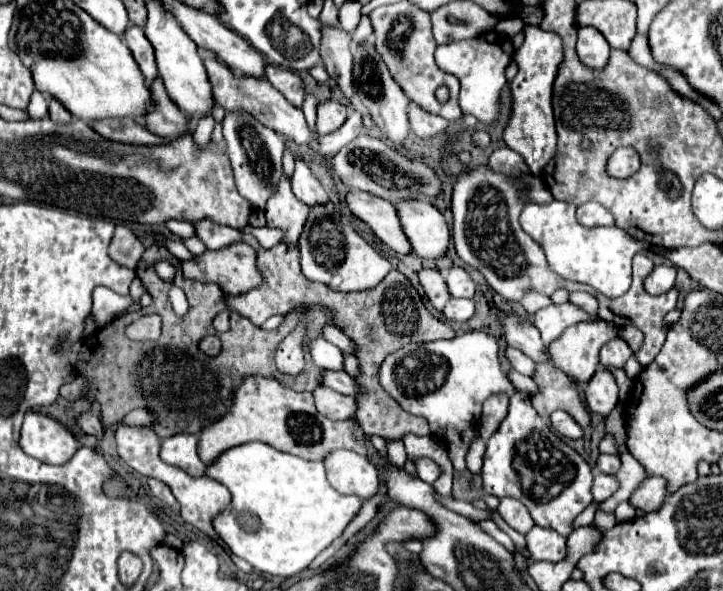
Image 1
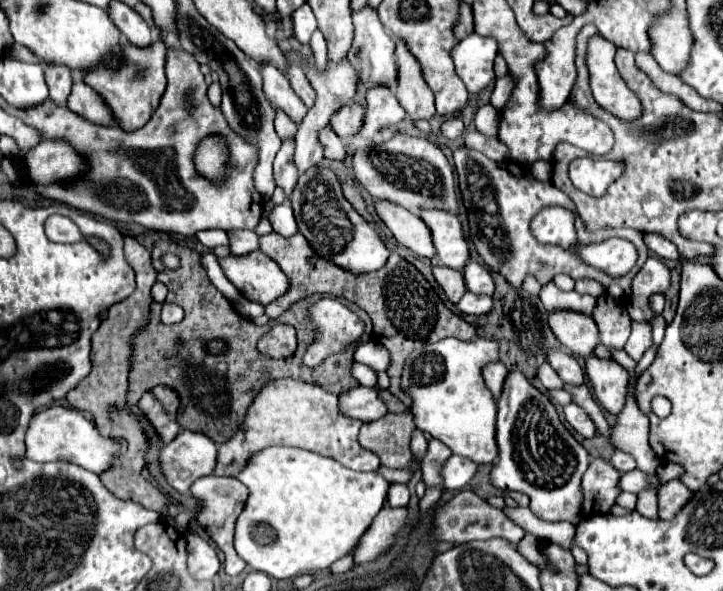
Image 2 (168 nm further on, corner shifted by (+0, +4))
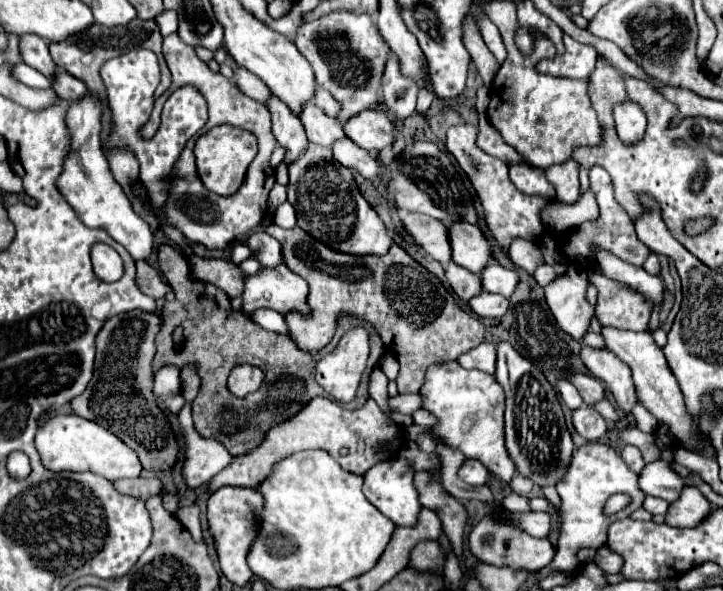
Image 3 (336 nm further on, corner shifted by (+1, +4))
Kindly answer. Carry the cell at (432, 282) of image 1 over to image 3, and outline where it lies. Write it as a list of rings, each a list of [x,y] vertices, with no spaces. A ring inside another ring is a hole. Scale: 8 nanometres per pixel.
[[[448,263],[446,267],[446,279],[450,283],[450,287],[454,289],[454,293],[458,297],[462,297],[464,301],[476,297],[482,291],[482,279],[480,275],[474,275],[472,271],[456,265],[456,263]]]

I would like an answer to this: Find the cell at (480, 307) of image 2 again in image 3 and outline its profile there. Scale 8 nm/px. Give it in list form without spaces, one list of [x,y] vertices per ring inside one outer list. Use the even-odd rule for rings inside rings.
[[[482,291],[468,303],[480,317],[502,317],[508,311],[508,299],[504,295],[494,295],[488,291]]]

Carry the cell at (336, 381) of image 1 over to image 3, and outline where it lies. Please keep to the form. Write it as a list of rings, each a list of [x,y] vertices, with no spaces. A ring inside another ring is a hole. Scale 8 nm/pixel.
[[[426,409],[416,411],[416,413],[412,415],[412,419],[414,419],[414,423],[416,423],[416,425],[428,427],[428,429],[432,429],[432,427],[438,423],[438,419],[436,419],[436,417],[434,417],[430,411],[426,411]]]

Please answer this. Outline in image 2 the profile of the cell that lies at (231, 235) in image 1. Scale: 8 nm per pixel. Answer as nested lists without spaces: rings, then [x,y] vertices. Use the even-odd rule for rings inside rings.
[[[227,231],[229,235],[229,251],[233,255],[247,255],[259,249],[259,237],[253,231]]]

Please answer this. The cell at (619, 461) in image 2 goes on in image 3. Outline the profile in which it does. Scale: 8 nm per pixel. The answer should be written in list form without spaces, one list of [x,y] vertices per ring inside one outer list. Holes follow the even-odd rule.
[[[624,445],[624,449],[622,449],[622,459],[626,461],[626,465],[634,471],[634,473],[640,473],[642,469],[644,469],[644,459],[642,459],[642,453],[634,447],[634,445]]]

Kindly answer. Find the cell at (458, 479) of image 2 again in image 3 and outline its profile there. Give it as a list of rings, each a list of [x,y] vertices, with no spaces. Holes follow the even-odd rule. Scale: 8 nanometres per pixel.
[[[468,459],[460,471],[458,471],[458,477],[470,485],[484,485],[486,483],[486,477],[488,477],[488,471],[486,467],[482,467],[482,463],[478,463],[476,459]]]

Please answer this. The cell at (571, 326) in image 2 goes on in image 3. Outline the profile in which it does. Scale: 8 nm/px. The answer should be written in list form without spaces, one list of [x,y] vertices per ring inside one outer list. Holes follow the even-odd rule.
[[[568,267],[564,275],[558,275],[552,283],[544,287],[546,303],[556,317],[558,325],[572,335],[582,339],[590,327],[590,317],[594,307],[586,301],[588,275],[584,267]]]

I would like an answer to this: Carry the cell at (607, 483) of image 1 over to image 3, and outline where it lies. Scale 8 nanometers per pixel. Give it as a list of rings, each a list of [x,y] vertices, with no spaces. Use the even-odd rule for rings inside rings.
[[[670,449],[662,453],[662,463],[648,463],[644,467],[644,471],[640,473],[640,485],[642,491],[646,491],[646,495],[662,497],[668,503],[672,503],[680,497],[686,483],[682,477],[670,471],[670,467],[666,467],[666,459],[674,459]]]

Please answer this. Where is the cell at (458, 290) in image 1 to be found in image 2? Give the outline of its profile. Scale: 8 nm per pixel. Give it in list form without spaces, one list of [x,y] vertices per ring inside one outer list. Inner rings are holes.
[[[469,261],[465,267],[463,267],[463,279],[465,279],[465,287],[467,291],[475,293],[475,295],[491,295],[493,293],[493,279],[489,275],[489,271],[477,263],[477,261]]]

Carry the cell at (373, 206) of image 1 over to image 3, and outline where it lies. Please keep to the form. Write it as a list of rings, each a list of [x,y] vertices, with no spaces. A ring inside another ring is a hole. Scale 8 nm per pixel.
[[[400,213],[400,219],[406,227],[406,231],[414,237],[414,241],[438,263],[450,263],[452,251],[450,251],[450,239],[448,239],[448,227],[428,215],[422,213]]]

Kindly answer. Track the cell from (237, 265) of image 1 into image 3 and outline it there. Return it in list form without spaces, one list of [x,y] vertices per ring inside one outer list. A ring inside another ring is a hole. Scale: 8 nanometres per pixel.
[[[286,265],[276,269],[262,267],[258,275],[246,277],[242,311],[252,315],[256,309],[274,309],[282,315],[288,315],[292,311],[310,315],[306,297],[308,283],[300,275],[292,273]]]

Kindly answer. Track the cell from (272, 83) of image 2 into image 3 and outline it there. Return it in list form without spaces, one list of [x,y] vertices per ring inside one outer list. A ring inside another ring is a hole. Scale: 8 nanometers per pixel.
[[[308,103],[302,109],[300,121],[304,125],[304,131],[306,131],[308,139],[318,143],[318,145],[332,147],[334,141],[346,137],[344,129],[342,129],[342,123],[338,119],[334,119],[334,117],[324,115],[314,103]]]

